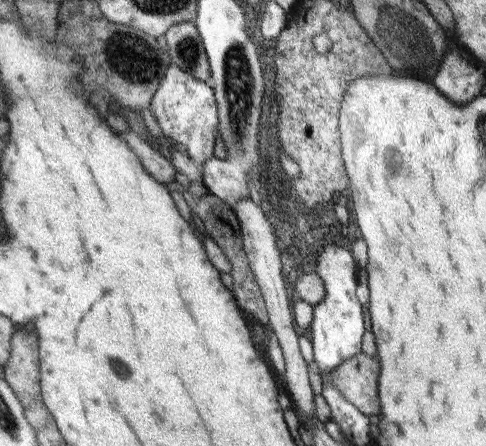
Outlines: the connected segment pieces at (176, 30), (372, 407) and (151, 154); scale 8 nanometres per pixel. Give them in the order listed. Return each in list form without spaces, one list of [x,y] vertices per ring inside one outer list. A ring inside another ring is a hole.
[[[182,21],[166,31],[168,54],[171,63],[185,70],[190,76],[209,82],[210,67],[202,38],[192,21]]]
[[[356,354],[352,359],[346,360],[336,371],[329,373],[326,376],[322,376],[322,380],[324,377],[336,387],[336,389],[341,390],[341,394],[344,396],[345,400],[348,400],[353,406],[358,409],[362,414],[366,416],[373,415],[376,416],[380,414],[381,403],[379,400],[379,393],[378,393],[378,376],[380,376],[380,366],[379,361],[376,358],[369,358],[366,354]]]
[[[134,132],[132,134],[120,134],[120,136],[128,143],[128,149],[134,151],[136,157],[140,159],[140,163],[142,163],[142,168],[146,169],[151,177],[161,183],[170,183],[174,180],[174,176],[178,174],[176,167],[160,151],[152,148]]]

